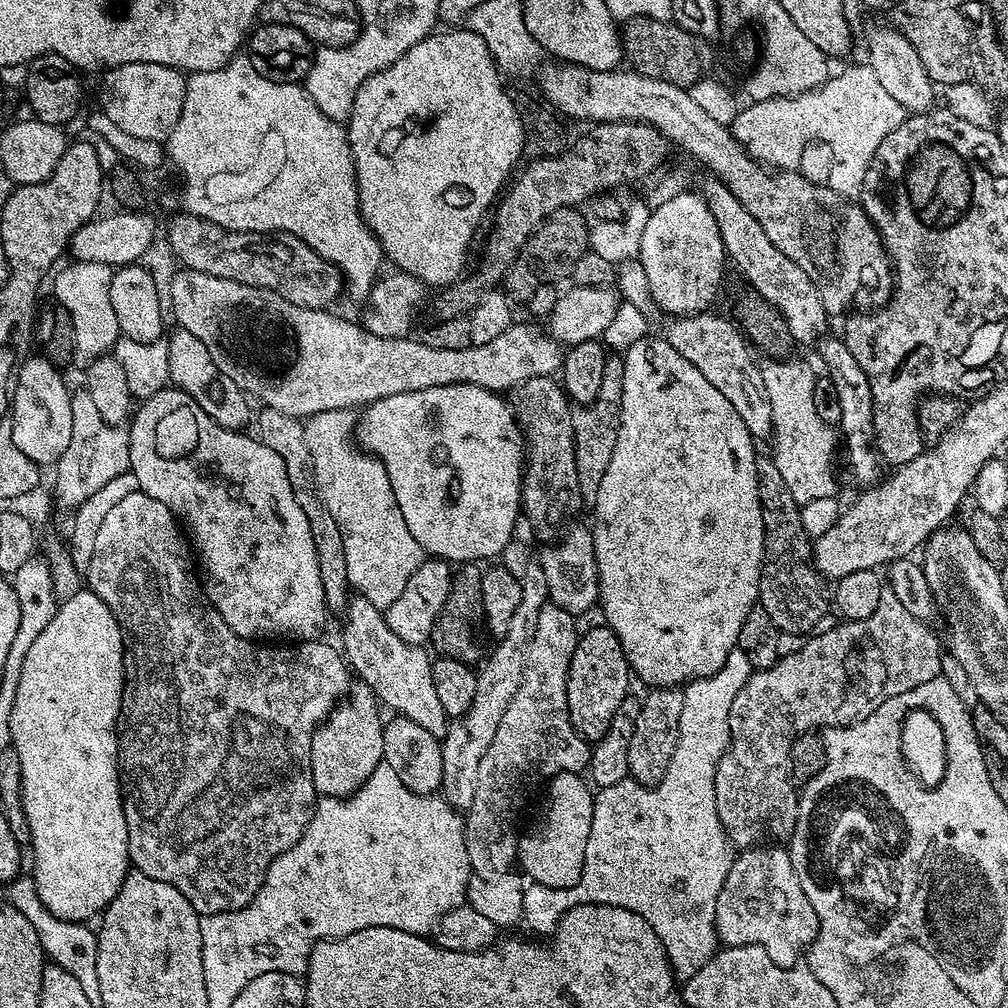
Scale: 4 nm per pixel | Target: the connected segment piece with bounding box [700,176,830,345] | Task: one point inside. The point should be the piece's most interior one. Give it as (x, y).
(774, 276)

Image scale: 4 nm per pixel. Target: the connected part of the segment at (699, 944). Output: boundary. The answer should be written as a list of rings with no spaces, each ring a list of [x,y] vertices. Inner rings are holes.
[[[735,648],[730,658],[726,658],[722,670],[701,680],[693,680],[683,689],[680,737],[664,777],[651,786],[629,778],[595,793],[588,853],[580,881],[573,888],[547,888],[529,883],[524,890],[524,924],[528,923],[536,932],[552,934],[560,923],[560,917],[565,916],[575,904],[609,904],[630,910],[650,922],[654,934],[658,934],[664,943],[668,961],[677,977],[687,978],[698,974],[698,970],[702,970],[702,966],[712,960],[718,951],[715,930],[718,892],[734,859],[734,849],[728,843],[728,835],[724,833],[718,818],[714,778],[718,762],[728,750],[730,706],[753,671],[746,654],[741,648]]]

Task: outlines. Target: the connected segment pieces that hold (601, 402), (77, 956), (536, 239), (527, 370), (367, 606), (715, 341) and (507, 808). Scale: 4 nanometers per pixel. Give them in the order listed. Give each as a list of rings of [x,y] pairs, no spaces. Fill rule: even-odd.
[[[609,355],[602,389],[592,405],[583,405],[573,411],[572,429],[575,434],[575,462],[578,467],[579,490],[585,503],[595,503],[602,474],[610,466],[610,457],[614,454],[614,445],[618,438],[618,426],[621,422],[622,378],[624,377],[624,359],[619,355]]]
[[[19,874],[6,884],[6,899],[9,904],[18,910],[18,914],[26,914],[30,926],[38,934],[38,938],[44,947],[44,955],[51,963],[56,964],[62,970],[74,974],[74,979],[82,985],[86,998],[90,998],[93,1006],[99,1005],[98,994],[98,970],[96,969],[96,932],[88,929],[87,923],[78,920],[59,920],[38,898],[36,883],[32,881],[31,875]]]
[[[579,207],[554,210],[554,214],[544,217],[543,224],[528,239],[526,246],[514,258],[508,267],[508,273],[502,281],[503,291],[513,302],[531,301],[534,290],[544,284],[559,285],[559,280],[567,281],[571,277],[578,258],[589,251],[590,220],[583,216]]]
[[[193,268],[180,270],[180,273],[172,280],[172,312],[176,315],[177,321],[175,323],[179,327],[190,330],[190,334],[194,334],[194,338],[199,338],[202,342],[206,342],[206,346],[210,350],[210,358],[214,358],[214,366],[218,366],[218,370],[222,370],[222,374],[226,374],[226,378],[231,378],[249,397],[255,398],[257,396],[261,400],[259,402],[261,405],[274,410],[282,410],[282,414],[290,414],[297,418],[307,418],[319,412],[338,410],[339,408],[360,410],[369,404],[386,398],[390,394],[406,394],[410,390],[430,390],[430,386],[469,384],[470,386],[482,386],[491,392],[504,394],[513,388],[517,388],[519,384],[526,382],[530,378],[555,377],[564,365],[565,349],[554,337],[548,335],[543,327],[535,328],[532,324],[514,322],[498,338],[481,344],[472,343],[466,350],[438,350],[435,346],[426,346],[420,343],[419,339],[416,338],[402,340],[398,338],[378,338],[378,334],[370,334],[359,323],[351,324],[350,321],[343,320],[340,316],[331,316],[331,311],[318,308],[299,308],[290,302],[286,302],[286,298],[282,298],[276,292],[271,292],[265,288],[246,286],[242,282],[214,278],[214,274],[206,274]]]
[[[353,595],[347,608],[342,613],[344,619],[344,644],[342,652],[346,657],[349,669],[356,672],[361,681],[376,695],[377,701],[385,709],[396,708],[399,715],[410,722],[418,722],[422,730],[430,730],[437,738],[448,733],[450,717],[442,708],[442,703],[434,690],[434,679],[431,678],[432,660],[429,649],[419,644],[407,644],[390,630],[384,621],[384,614],[364,596]]]
[[[706,311],[696,316],[669,319],[669,324],[662,329],[664,340],[670,342],[670,346],[674,346],[674,350],[678,350],[690,366],[695,366],[702,373],[702,378],[706,378],[714,390],[719,390],[734,410],[738,410],[738,418],[746,422],[746,430],[750,430],[753,441],[769,439],[772,436],[772,407],[760,373],[760,364],[752,357],[753,349],[741,329],[731,319],[728,321],[722,316],[712,315],[711,311]]]
[[[550,602],[544,604],[538,614],[538,630],[534,630],[534,638],[530,638],[530,650],[526,650],[522,686],[518,686],[518,694],[514,694],[510,706],[506,706],[506,714],[502,714],[502,722],[494,734],[494,742],[490,742],[490,750],[486,750],[486,755],[478,766],[474,802],[470,802],[463,817],[468,867],[477,877],[500,878],[504,873],[513,871],[517,863],[516,841],[521,827],[520,811],[528,800],[528,791],[539,780],[547,782],[560,772],[583,773],[588,767],[589,741],[580,736],[570,722],[570,710],[566,702],[566,678],[570,670],[570,658],[574,658],[577,639],[576,617],[562,610],[562,606],[554,606]]]

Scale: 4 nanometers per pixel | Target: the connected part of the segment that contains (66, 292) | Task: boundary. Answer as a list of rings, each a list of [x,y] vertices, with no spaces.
[[[72,262],[69,268],[55,273],[54,278],[60,282],[60,292],[54,296],[55,303],[61,304],[69,320],[74,322],[75,359],[83,362],[97,360],[115,346],[114,355],[117,362],[126,370],[126,382],[133,397],[143,402],[156,392],[169,387],[168,345],[163,339],[146,342],[134,342],[121,338],[118,317],[114,315],[114,305],[110,303],[110,282],[113,269],[98,262]]]

